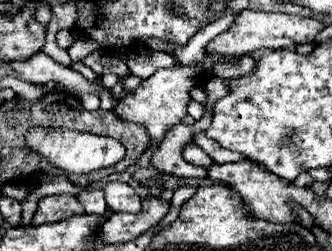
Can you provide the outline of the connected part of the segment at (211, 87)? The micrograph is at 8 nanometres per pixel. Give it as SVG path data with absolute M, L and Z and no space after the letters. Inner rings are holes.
M212 76L212 78L206 82L206 86L204 86L204 90L206 90L206 94L208 94L206 110L212 110L214 102L216 102L218 98L222 98L222 96L228 94L228 88L230 88L230 86L228 86L228 80L226 80L226 78Z

